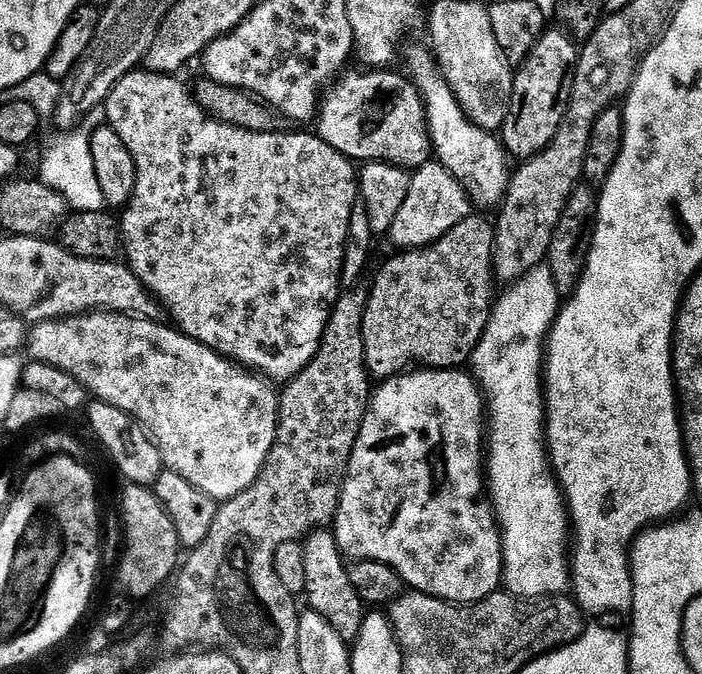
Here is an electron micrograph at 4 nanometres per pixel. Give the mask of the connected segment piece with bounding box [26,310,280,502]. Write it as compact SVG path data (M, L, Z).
M97 310L75 317L71 322L64 318L58 320L44 318L37 324L40 325L33 332L31 329L26 336L26 352L32 355L31 359L37 364L58 366L63 372L68 372L74 378L78 378L78 382L82 382L82 386L88 389L89 393L99 403L118 406L118 410L122 410L126 415L135 418L146 429L148 435L156 441L167 471L182 474L182 478L186 478L186 482L190 482L190 486L198 486L198 490L202 490L202 494L210 494L210 498L214 498L218 502L242 494L242 490L246 490L255 482L261 469L264 468L270 450L274 446L276 427L280 425L280 397L277 389L272 389L275 387L263 375L253 374L249 369L227 360L224 356L217 354L214 349L207 348L206 345L190 339L189 336L184 335L175 327L169 326L167 328L164 322L137 318L122 312Z

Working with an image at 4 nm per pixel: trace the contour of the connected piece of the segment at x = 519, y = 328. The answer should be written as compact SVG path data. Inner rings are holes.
M547 263L539 264L534 270L530 270L519 280L511 281L504 293L499 293L498 299L492 306L492 317L488 320L484 333L478 346L474 350L470 361L470 372L477 384L480 385L481 393L486 401L486 492L490 497L490 507L495 515L499 531L502 533L504 545L504 575L502 584L513 596L522 596L526 600L536 600L540 596L555 596L563 593L570 584L570 562L566 557L566 544L564 542L570 536L570 517L566 511L566 501L556 483L552 467L546 451L544 439L544 396L542 393L542 363L546 355L546 337L556 320L556 314L562 307L562 293L556 289L556 283Z

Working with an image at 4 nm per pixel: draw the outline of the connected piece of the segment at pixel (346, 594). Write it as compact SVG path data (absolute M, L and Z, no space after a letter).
M324 526L317 527L303 537L302 543L304 546L302 554L303 595L308 596L307 607L311 611L322 614L322 618L326 618L326 622L330 622L330 626L334 626L334 630L343 640L355 641L366 615L366 604L361 600L358 591L350 584L349 565L338 546L335 531Z

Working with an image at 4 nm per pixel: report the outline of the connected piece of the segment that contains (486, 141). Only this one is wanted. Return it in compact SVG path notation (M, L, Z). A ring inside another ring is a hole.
M427 47L408 52L408 72L424 102L424 119L428 121L428 137L432 140L435 159L464 187L469 200L477 209L492 208L508 193L510 157L504 145L493 133L482 130L464 113L454 90L440 75L440 65Z

